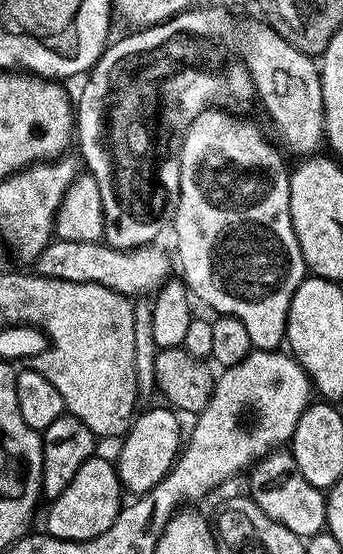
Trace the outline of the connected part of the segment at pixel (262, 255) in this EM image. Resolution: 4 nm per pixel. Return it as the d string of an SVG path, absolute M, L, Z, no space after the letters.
M209 107L194 119L190 131L184 136L180 152L180 192L176 205L176 253L180 256L180 265L184 268L184 281L187 292L197 302L205 301L217 314L225 317L236 317L244 324L256 349L276 351L281 348L288 327L288 312L292 306L298 287L304 282L309 272L308 264L304 262L302 247L298 243L298 235L294 235L294 223L290 215L290 165L284 162L284 157L268 142L268 137L252 121L239 117L239 112L229 111L224 107Z

